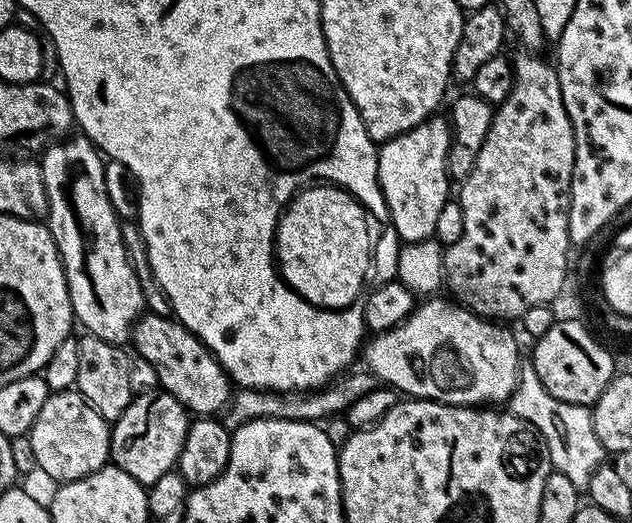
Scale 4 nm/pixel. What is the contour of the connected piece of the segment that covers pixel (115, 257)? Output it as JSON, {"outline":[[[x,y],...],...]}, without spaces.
{"outline":[[[82,134],[45,149],[41,156],[47,191],[45,223],[63,259],[74,319],[80,320],[90,335],[123,346],[131,339],[135,321],[144,315],[145,305],[137,274],[133,274],[125,254],[121,221],[105,194],[104,163],[95,145]]]}

